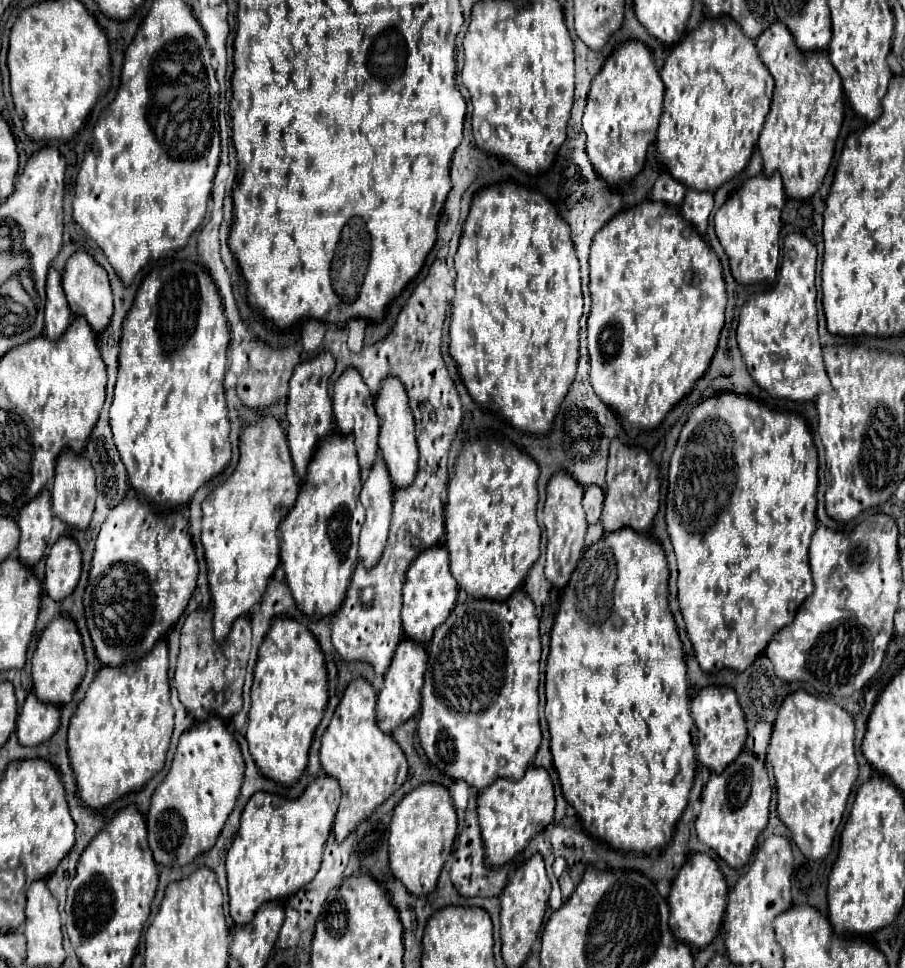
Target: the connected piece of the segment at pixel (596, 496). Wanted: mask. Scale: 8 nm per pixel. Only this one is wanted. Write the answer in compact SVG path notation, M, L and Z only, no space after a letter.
M600 486L584 488L584 510L588 524L596 524L600 520L602 504L604 504L604 492Z

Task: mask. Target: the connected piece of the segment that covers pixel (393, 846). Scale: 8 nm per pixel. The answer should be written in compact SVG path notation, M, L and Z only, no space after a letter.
M422 784L414 788L396 806L390 824L390 868L396 880L404 884L408 894L426 896L436 890L438 876L452 852L458 822L448 790L440 784Z

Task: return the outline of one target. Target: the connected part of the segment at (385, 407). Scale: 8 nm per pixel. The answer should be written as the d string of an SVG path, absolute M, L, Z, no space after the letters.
M384 380L380 394L376 398L376 414L380 418L380 454L388 466L388 474L392 478L394 488L406 488L406 484L412 484L416 472L418 472L418 444L414 436L414 416L408 406L406 390L402 388L400 380Z

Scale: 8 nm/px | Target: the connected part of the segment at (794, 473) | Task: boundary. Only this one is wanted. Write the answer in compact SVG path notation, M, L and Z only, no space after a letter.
M722 392L698 404L692 414L688 416L678 444L674 448L670 460L670 474L668 474L668 496L666 496L666 524L668 536L674 546L674 554L678 560L678 604L680 612L686 622L686 634L692 642L696 660L704 672L718 672L722 668L730 668L736 672L744 672L766 648L770 638L788 626L806 596L812 594L812 572L808 566L808 544L818 526L816 520L816 486L818 486L818 454L812 442L811 430L806 420L791 412L773 409L764 406L758 400L748 396L738 396L732 392Z

